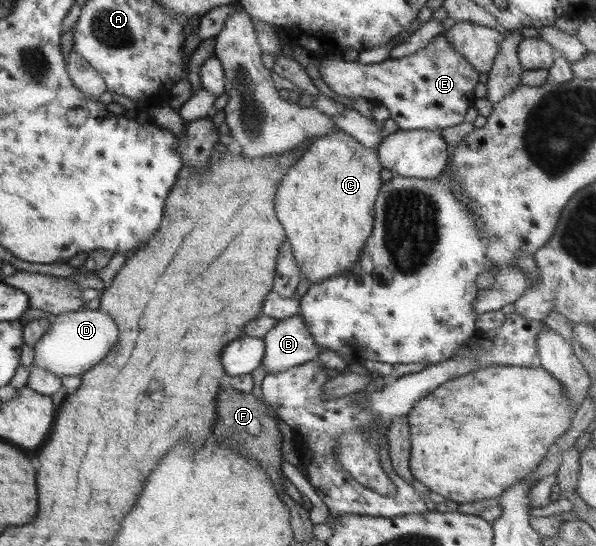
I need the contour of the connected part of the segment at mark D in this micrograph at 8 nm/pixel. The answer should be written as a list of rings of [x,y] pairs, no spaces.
[[[88,307],[73,312],[62,313],[55,317],[50,329],[34,345],[33,365],[38,365],[56,377],[81,376],[90,367],[100,363],[112,345],[118,339],[118,329],[108,313],[102,309],[92,310]]]

